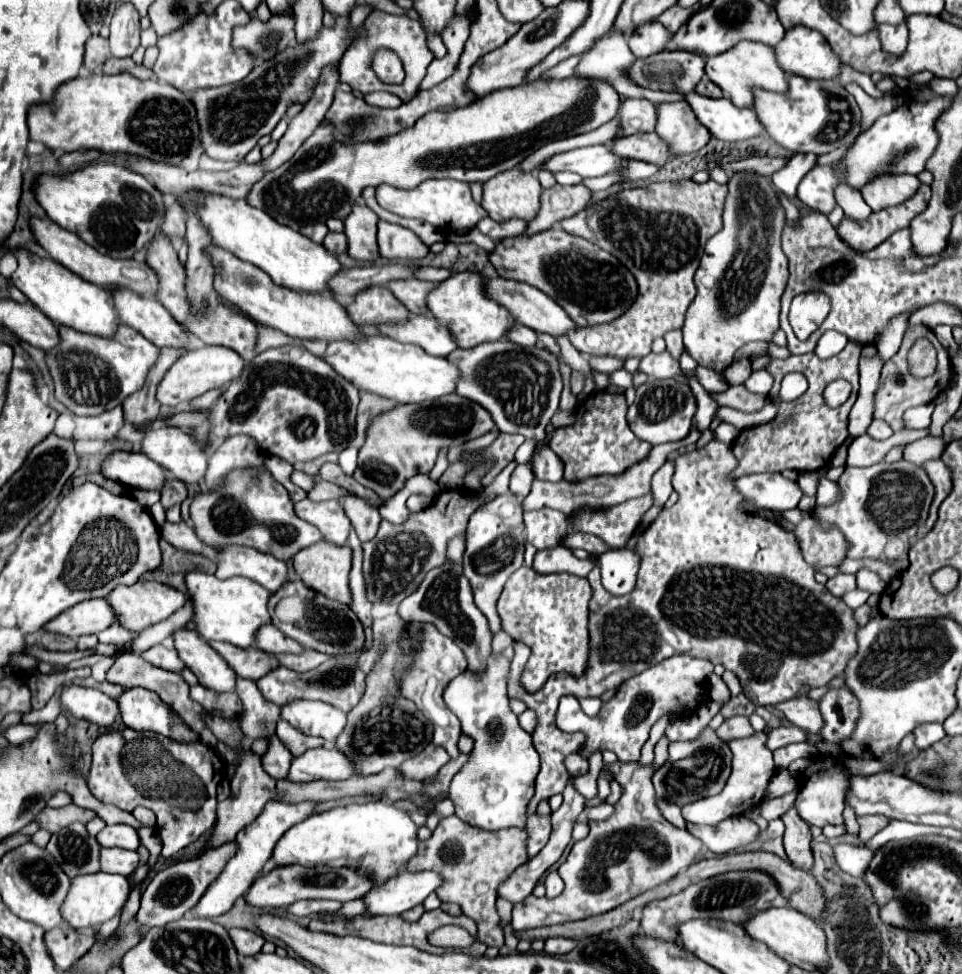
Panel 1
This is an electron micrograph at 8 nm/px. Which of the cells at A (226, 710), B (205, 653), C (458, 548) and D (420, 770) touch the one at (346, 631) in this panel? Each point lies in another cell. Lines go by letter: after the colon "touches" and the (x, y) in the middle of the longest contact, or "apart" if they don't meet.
A: apart
B: apart
C: apart
D: apart

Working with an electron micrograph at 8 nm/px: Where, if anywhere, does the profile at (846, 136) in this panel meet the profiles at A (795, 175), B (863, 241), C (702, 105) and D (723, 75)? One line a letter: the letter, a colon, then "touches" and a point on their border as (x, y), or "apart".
A: touches (806, 152)
B: apart
C: touches (760, 121)
D: touches (769, 91)

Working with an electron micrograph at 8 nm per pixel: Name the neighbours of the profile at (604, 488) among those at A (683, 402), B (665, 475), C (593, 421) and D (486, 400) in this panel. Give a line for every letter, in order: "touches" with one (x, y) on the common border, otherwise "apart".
A: touches (670, 441)
B: touches (656, 472)
C: touches (608, 474)
D: touches (548, 481)

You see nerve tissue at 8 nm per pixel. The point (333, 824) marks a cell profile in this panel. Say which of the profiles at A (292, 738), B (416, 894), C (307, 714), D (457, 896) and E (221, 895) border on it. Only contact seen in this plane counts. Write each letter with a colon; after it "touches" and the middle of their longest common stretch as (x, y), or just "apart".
A: apart
B: touches (389, 879)
C: apart
D: touches (414, 856)
E: touches (288, 830)

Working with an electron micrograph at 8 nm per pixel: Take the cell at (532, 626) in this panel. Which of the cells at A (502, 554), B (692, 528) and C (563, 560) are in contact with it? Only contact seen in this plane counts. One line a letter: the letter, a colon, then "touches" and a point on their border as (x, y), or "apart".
A: touches (500, 594)
B: touches (588, 633)
C: touches (557, 571)

